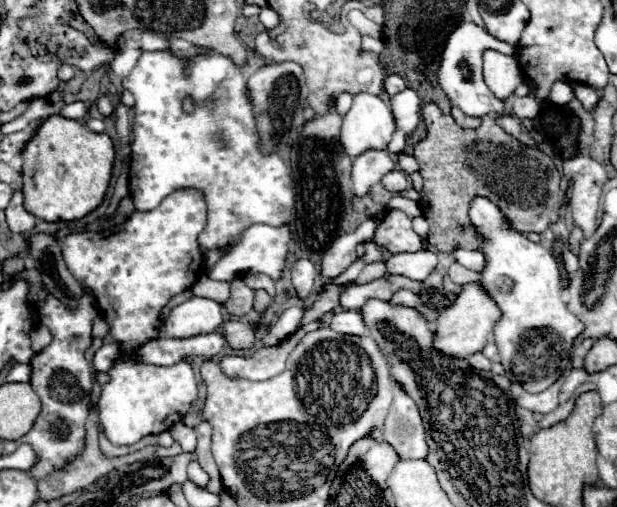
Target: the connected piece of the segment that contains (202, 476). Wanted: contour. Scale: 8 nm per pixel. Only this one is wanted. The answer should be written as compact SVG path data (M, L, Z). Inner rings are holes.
M191 462L187 472L189 472L189 480L195 482L197 486L207 486L209 484L209 474L197 462Z

